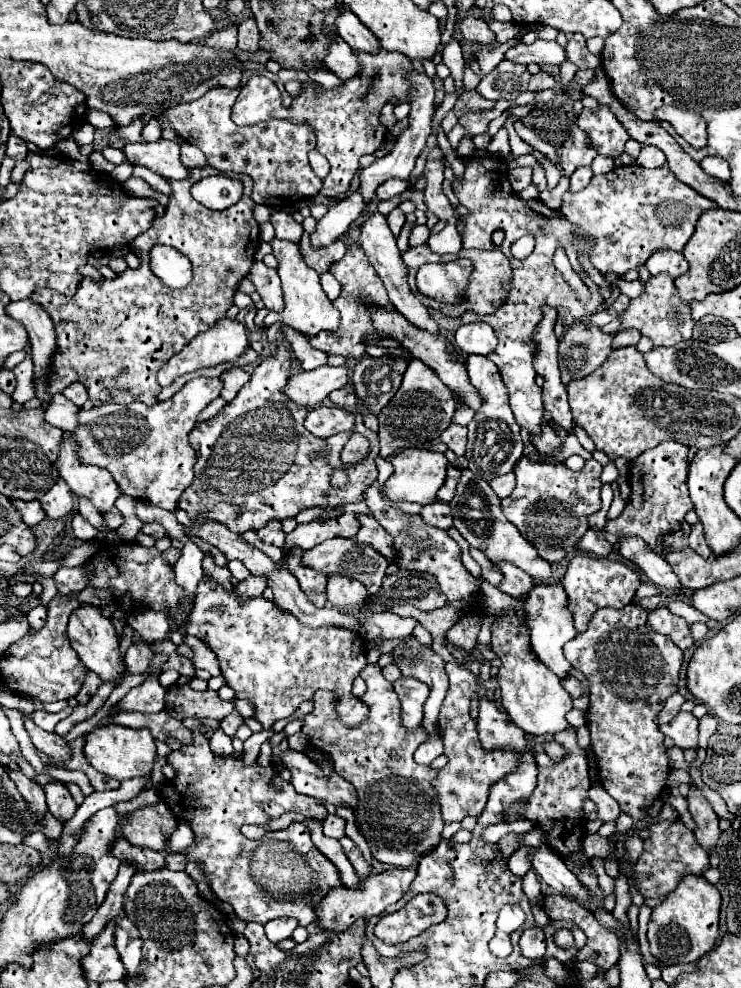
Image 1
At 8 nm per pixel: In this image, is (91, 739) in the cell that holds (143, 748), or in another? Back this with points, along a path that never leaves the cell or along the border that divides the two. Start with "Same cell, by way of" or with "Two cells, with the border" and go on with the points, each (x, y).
Same cell, by way of (128, 749)

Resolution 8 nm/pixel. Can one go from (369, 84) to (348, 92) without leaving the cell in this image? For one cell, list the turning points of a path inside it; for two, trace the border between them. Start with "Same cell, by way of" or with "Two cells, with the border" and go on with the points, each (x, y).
Same cell, by way of (358, 93)

